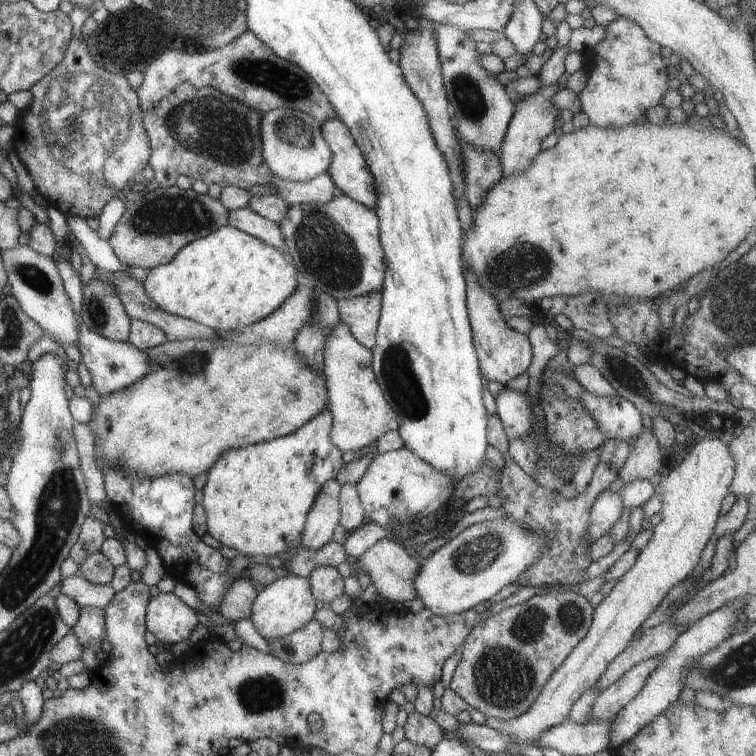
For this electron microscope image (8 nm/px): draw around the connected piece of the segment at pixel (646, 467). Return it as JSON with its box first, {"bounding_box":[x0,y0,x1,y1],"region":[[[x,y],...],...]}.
{"bounding_box":[618,427,663,487],"region":[[[644,427],[644,432],[634,440],[634,448],[621,468],[618,477],[624,487],[635,480],[650,479],[657,472],[663,472],[660,443],[652,430]]]}

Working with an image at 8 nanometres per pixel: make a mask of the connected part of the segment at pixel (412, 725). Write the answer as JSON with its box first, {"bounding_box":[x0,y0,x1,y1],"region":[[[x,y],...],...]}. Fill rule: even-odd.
{"bounding_box":[404,711,444,749],"region":[[[416,711],[408,714],[404,724],[405,738],[412,744],[422,744],[433,749],[444,739],[444,729],[438,726],[432,717],[426,717]]]}

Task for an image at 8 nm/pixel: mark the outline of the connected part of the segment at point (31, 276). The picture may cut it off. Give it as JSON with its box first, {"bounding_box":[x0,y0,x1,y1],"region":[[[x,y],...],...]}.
{"bounding_box":[3,245,80,346],"region":[[[19,245],[3,250],[3,263],[6,265],[12,295],[16,297],[22,310],[40,324],[44,333],[52,335],[57,342],[64,346],[76,345],[80,338],[76,312],[72,310],[72,300],[66,292],[58,266],[52,257],[34,252],[28,245]]]}

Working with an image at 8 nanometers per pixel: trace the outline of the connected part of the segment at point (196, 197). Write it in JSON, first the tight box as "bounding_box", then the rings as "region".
{"bounding_box":[108,185,228,268],"region":[[[178,185],[159,186],[155,190],[143,192],[132,201],[126,201],[126,210],[108,241],[122,264],[152,268],[166,264],[189,242],[228,226],[228,212],[220,199],[208,194],[180,189]]]}

